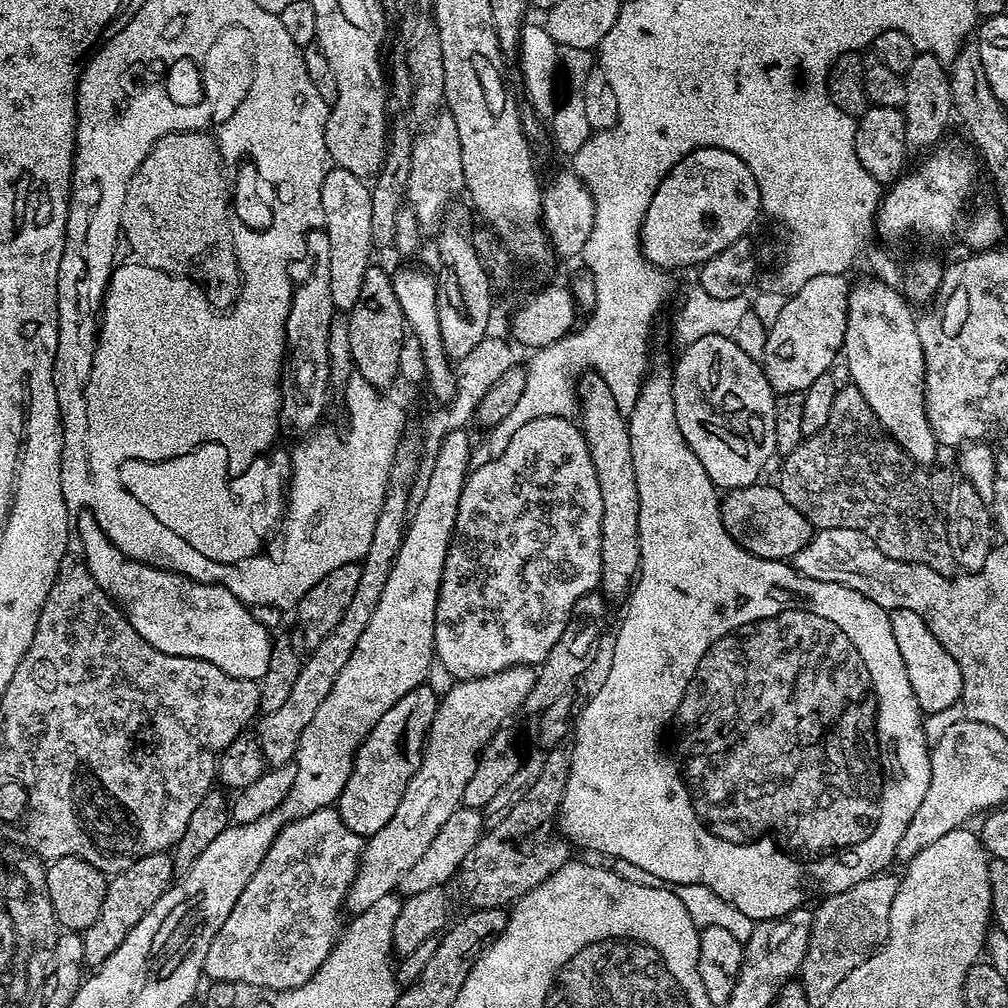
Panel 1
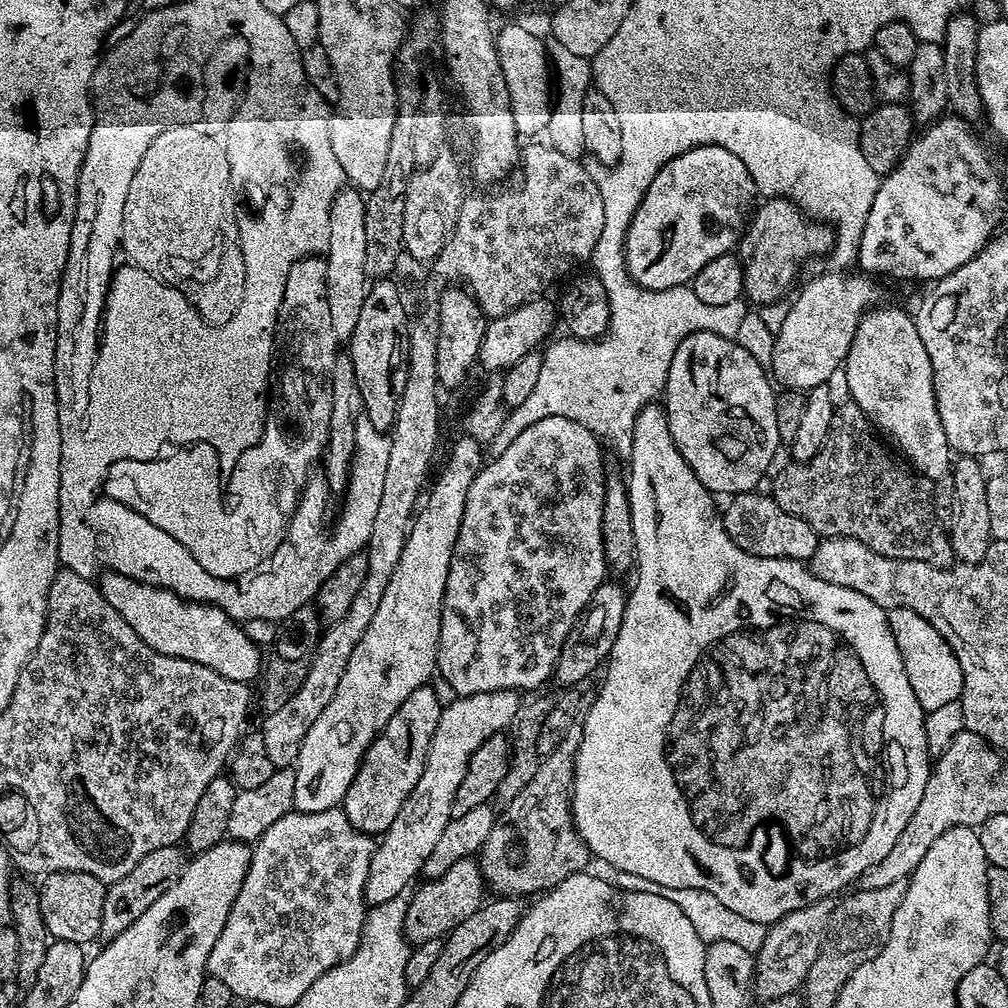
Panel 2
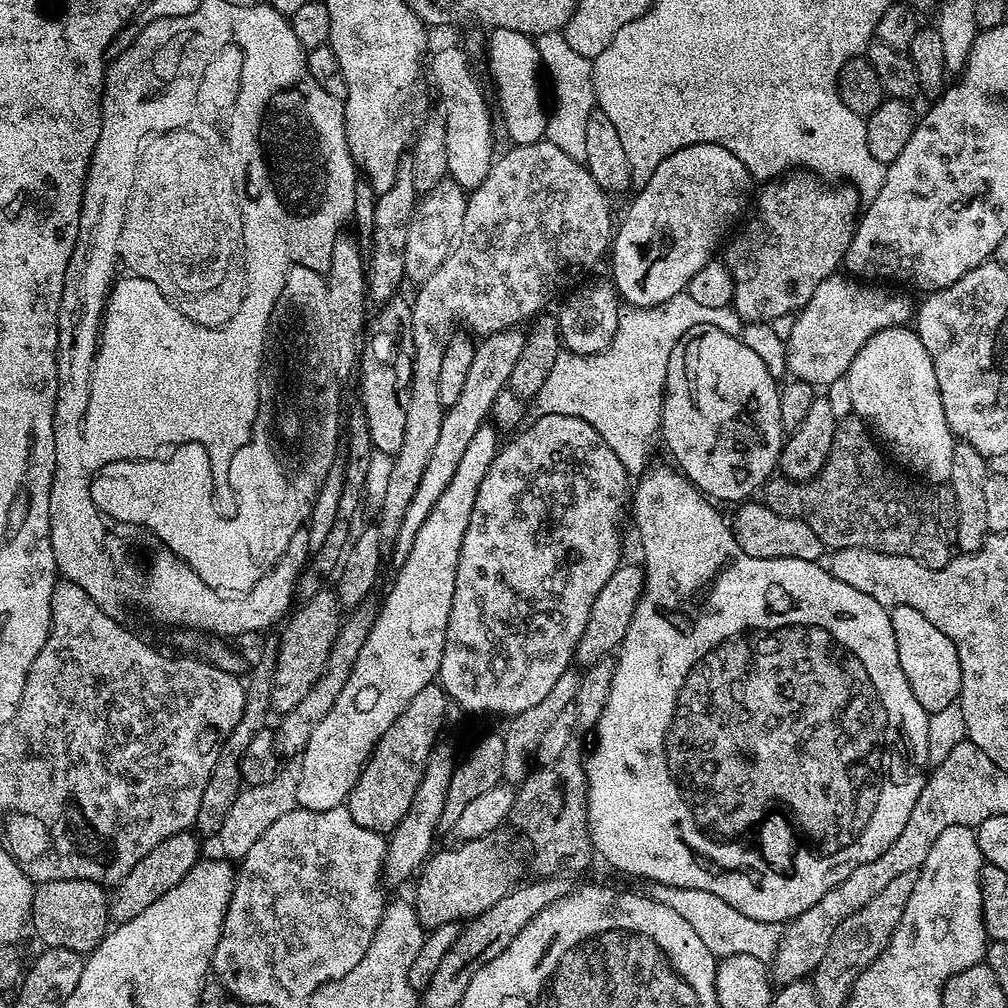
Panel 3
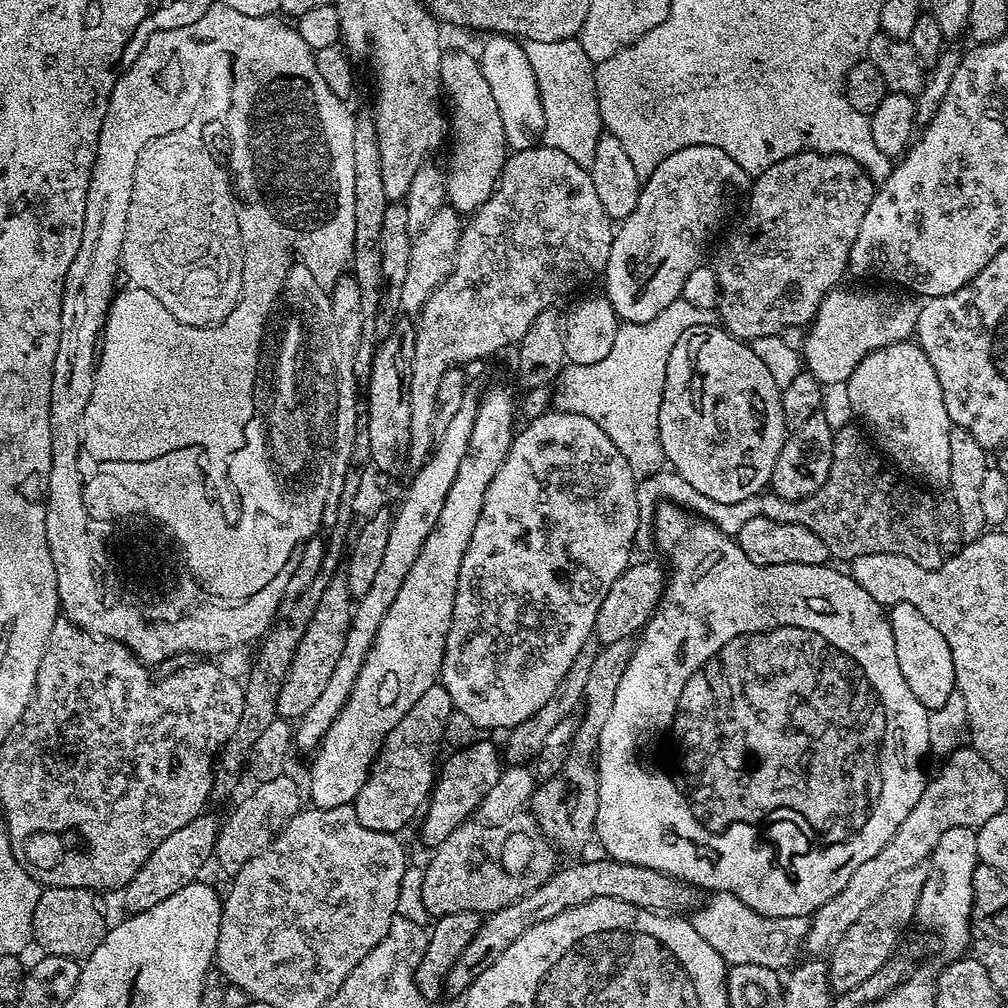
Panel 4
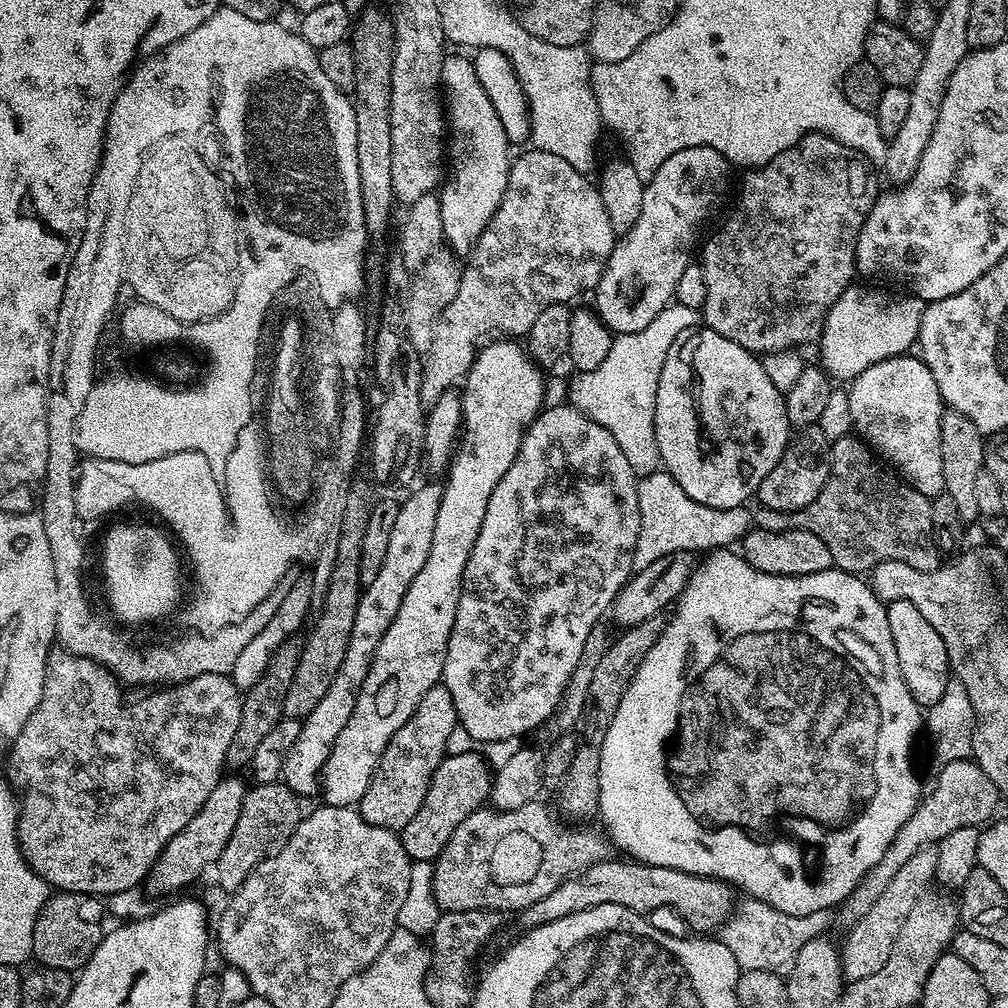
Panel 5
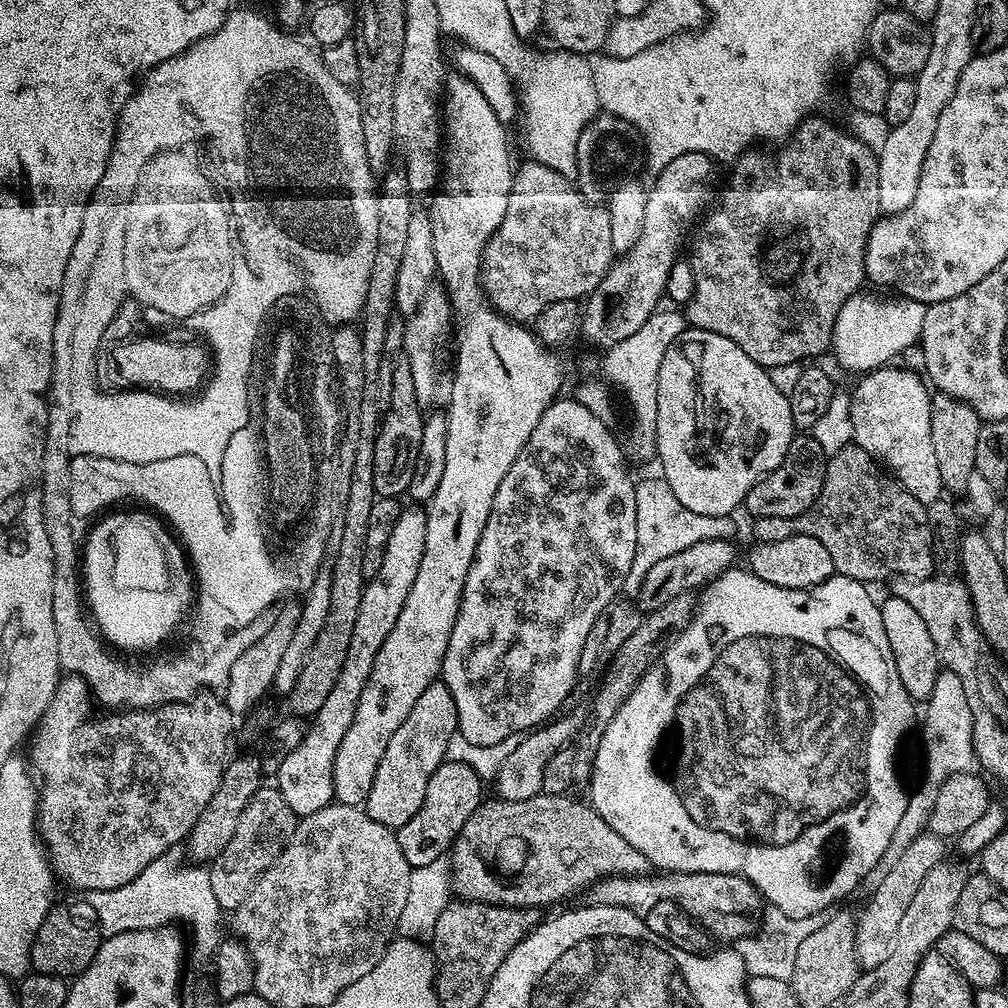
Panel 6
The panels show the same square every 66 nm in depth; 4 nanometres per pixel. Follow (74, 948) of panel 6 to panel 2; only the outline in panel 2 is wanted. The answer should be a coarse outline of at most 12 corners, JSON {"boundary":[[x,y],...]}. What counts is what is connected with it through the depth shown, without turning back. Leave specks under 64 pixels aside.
{"boundary":[[55,872],[38,895],[52,940],[99,937],[108,893],[94,874]]}

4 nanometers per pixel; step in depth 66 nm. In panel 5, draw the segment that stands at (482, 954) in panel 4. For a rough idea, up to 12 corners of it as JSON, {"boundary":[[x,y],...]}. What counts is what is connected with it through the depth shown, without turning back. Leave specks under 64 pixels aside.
{"boundary":[[600,860],[518,916],[529,929],[594,906],[673,908],[710,934],[734,911],[724,880]]}

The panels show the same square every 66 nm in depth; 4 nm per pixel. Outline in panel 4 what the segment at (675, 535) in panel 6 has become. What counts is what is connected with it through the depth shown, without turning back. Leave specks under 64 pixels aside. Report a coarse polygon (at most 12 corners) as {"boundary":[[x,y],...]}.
{"boundary":[[669,469],[637,481],[640,549],[660,498],[731,536],[763,516],[763,495],[716,502]]}

